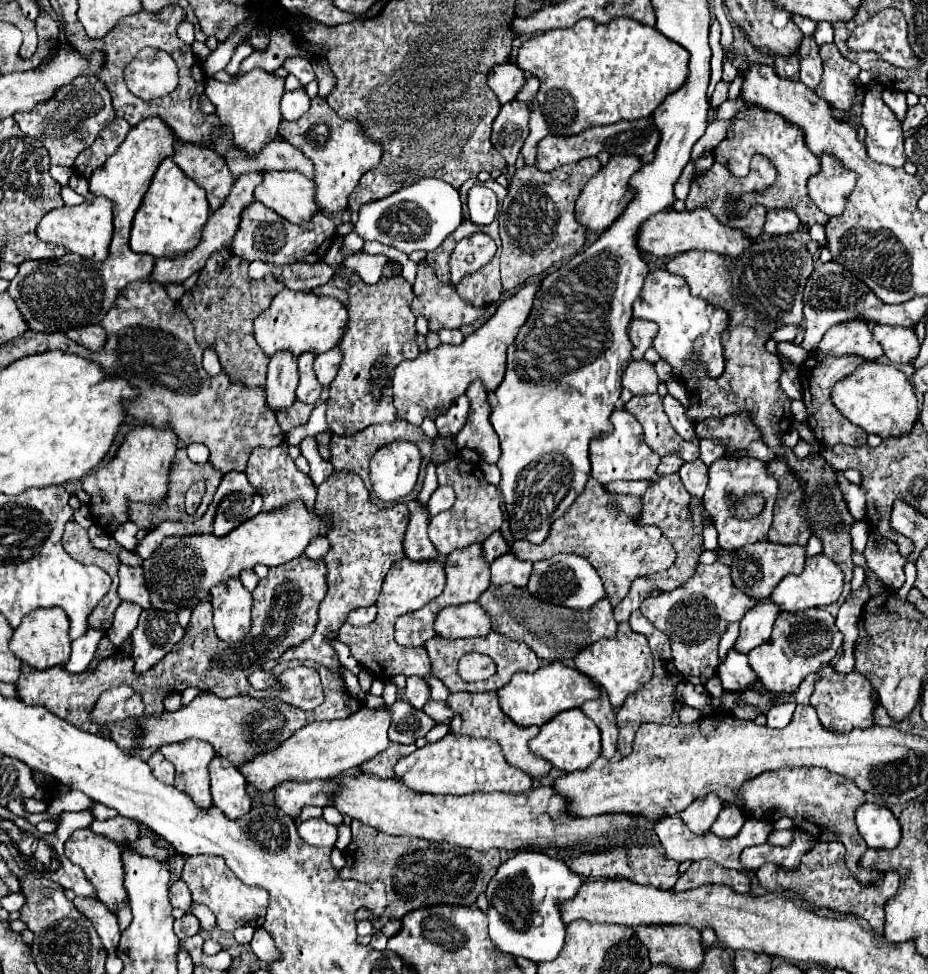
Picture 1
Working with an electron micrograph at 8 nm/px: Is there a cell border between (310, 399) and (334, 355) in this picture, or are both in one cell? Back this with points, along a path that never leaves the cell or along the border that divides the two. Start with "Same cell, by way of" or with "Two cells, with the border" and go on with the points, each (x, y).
Two cells, with the border (316, 356), (313, 365), (314, 372), (317, 376), (317, 379), (319, 380), (319, 383), (321, 383), (321, 385), (324, 387)

